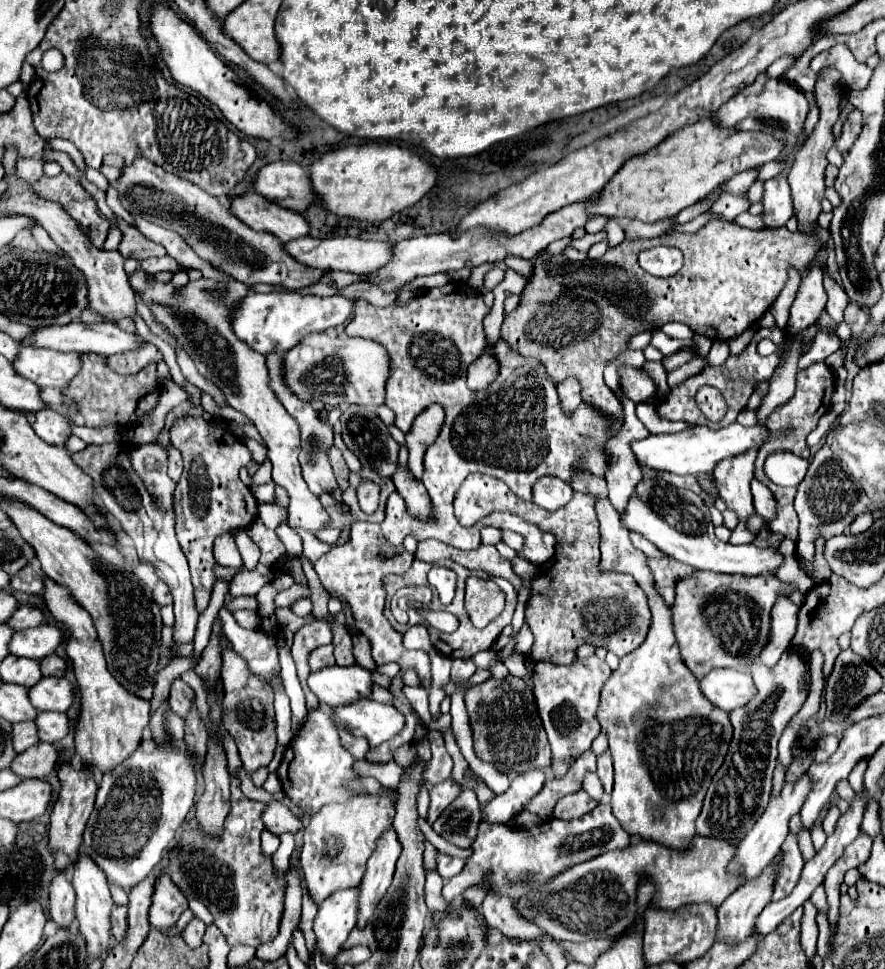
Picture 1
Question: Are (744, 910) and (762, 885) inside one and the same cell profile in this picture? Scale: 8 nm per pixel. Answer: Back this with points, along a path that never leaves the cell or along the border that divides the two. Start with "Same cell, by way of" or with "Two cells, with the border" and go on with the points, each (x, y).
Same cell, by way of (743, 907)

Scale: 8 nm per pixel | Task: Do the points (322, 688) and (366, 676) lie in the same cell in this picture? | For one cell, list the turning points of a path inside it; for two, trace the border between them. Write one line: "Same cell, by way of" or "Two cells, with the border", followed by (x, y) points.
Same cell, by way of (341, 680)

